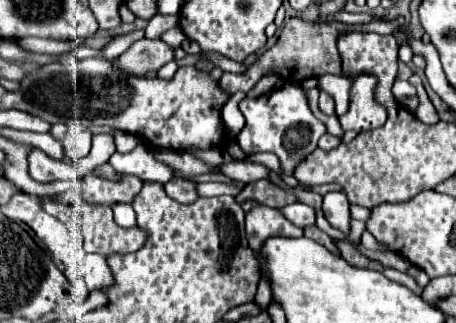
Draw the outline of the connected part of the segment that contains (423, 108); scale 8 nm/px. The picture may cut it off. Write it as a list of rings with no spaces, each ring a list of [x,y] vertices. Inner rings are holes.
[[[414,73],[408,81],[416,87],[416,91],[418,91],[418,107],[416,107],[416,117],[422,121],[422,123],[426,123],[426,125],[434,125],[436,121],[438,121],[438,115],[436,115],[436,111],[434,111],[434,105],[430,103],[430,99],[428,99],[428,94],[424,85],[422,85],[422,81],[420,81],[420,77]]]

